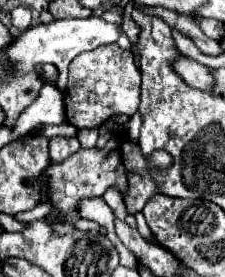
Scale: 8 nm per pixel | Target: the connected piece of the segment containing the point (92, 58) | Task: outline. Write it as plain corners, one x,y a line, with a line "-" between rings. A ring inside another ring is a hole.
112,43
78,55
70,63
64,105
68,123
78,129
100,127
110,115
134,115
140,105
140,71
136,67
132,51
124,51
117,43

